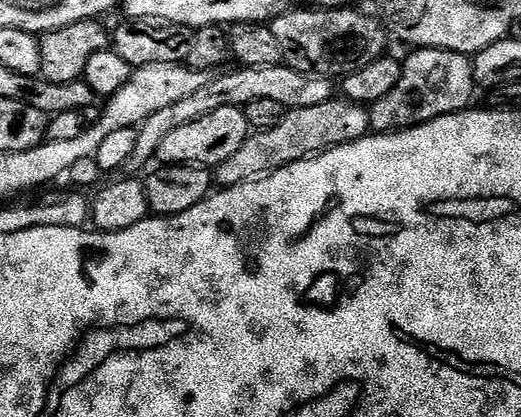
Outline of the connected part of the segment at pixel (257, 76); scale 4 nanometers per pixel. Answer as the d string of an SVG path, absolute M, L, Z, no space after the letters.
M241 65L236 69L238 71L225 69L214 74L207 81L207 85L200 87L196 93L182 97L180 101L175 101L175 105L170 105L167 109L159 109L159 113L151 113L151 117L147 117L147 121L142 123L138 130L135 153L131 153L131 157L127 157L124 170L129 173L144 172L150 166L148 163L157 159L160 143L175 129L180 129L182 125L191 125L191 121L199 121L199 117L207 117L207 113L215 113L215 109L224 107L244 109L251 101L255 101L259 97L268 97L270 101L279 101L279 105L292 109L307 105L323 105L323 101L332 99L335 95L334 80L323 75L304 75L284 65L276 67Z

